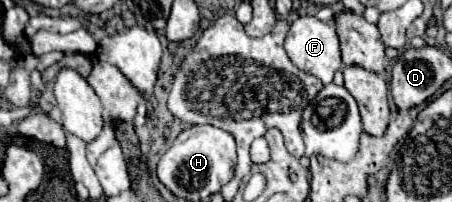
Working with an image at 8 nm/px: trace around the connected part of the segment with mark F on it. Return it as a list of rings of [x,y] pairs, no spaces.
[[[300,16],[292,22],[290,32],[284,40],[284,50],[288,58],[292,60],[294,66],[300,70],[318,76],[324,84],[330,84],[336,70],[342,68],[342,58],[340,58],[340,48],[338,48],[338,36],[332,24],[326,24],[314,16]]]

